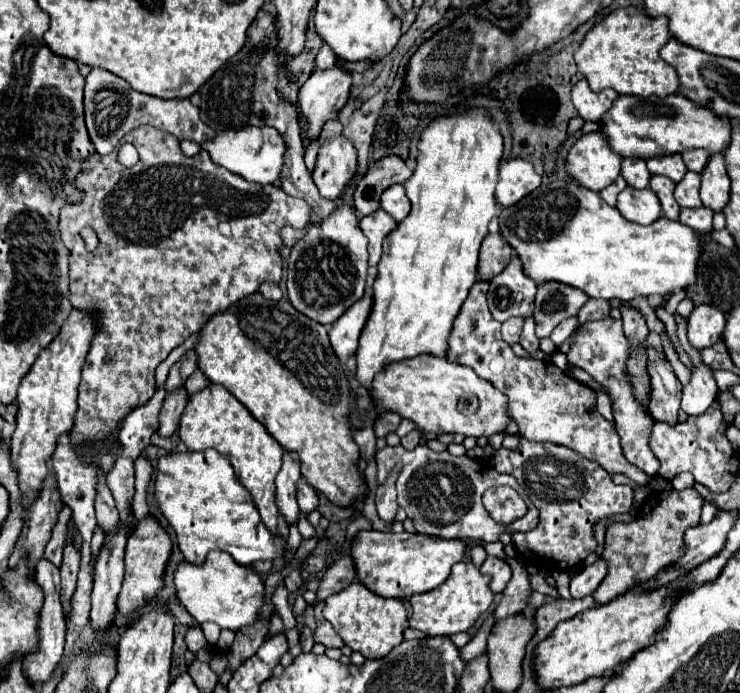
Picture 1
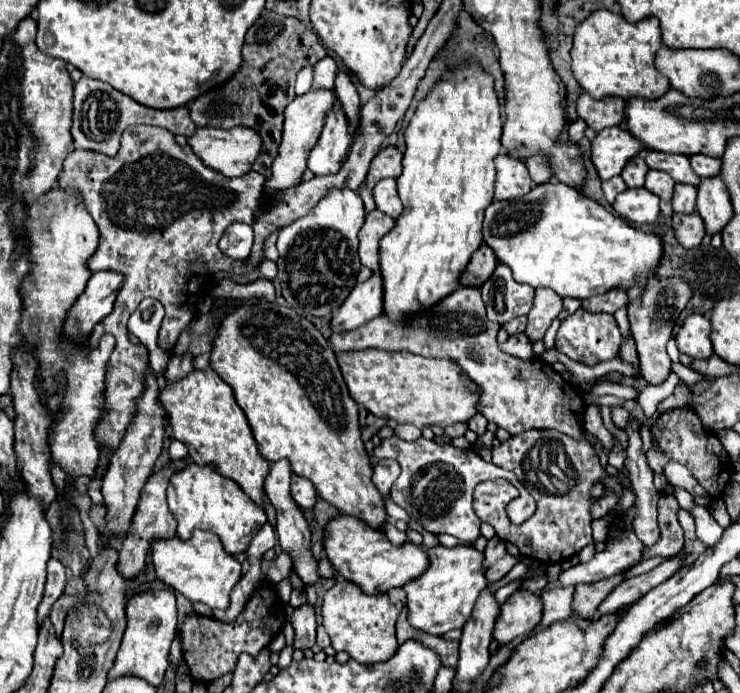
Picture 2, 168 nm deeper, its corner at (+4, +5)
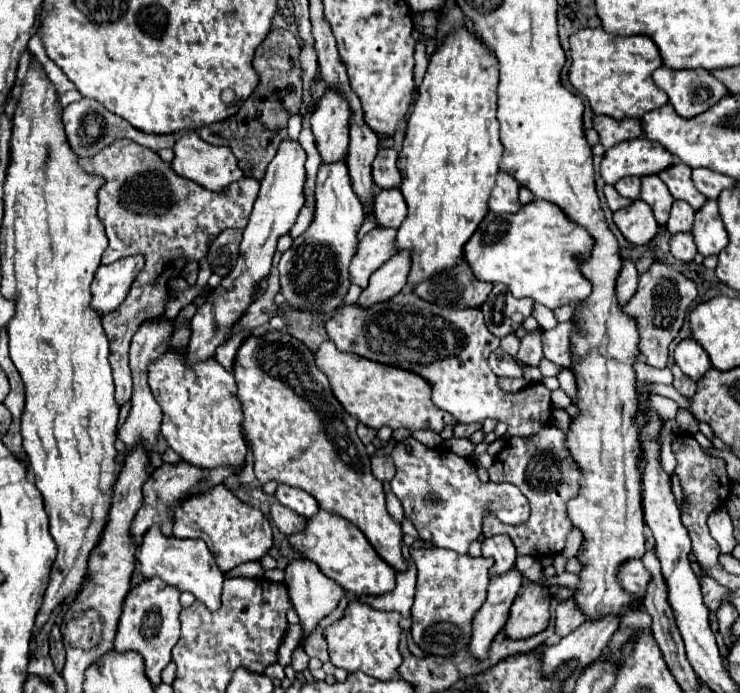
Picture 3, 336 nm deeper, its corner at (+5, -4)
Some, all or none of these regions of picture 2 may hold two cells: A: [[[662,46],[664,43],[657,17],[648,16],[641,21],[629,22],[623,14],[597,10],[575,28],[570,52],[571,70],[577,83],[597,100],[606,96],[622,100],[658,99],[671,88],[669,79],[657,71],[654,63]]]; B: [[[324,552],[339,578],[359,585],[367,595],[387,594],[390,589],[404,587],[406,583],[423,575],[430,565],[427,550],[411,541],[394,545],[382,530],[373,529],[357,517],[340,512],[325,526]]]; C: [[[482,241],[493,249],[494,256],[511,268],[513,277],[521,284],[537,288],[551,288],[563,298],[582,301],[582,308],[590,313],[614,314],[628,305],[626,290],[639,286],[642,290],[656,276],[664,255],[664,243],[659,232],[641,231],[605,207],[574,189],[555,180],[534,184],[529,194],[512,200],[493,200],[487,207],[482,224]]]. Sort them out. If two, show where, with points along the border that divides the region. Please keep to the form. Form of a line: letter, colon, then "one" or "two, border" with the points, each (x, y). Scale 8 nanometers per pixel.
A: one
B: one
C: two, border (625, 290), (623, 288), (611, 288), (604, 293), (588, 296), (582, 301)

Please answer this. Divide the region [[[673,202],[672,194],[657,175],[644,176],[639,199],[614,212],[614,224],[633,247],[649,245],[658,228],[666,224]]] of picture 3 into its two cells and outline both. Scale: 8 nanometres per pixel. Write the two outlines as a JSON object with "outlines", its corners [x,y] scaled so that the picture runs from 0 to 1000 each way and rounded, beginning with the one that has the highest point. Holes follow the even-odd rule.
{"outlines":[[[[888,253],[866,257],[864,289],[878,297],[891,328],[900,323],[911,286],[901,273],[900,266]]],[[[857,289],[828,309],[830,323],[855,356],[877,354],[885,345],[891,325],[878,297],[868,289]]]]}

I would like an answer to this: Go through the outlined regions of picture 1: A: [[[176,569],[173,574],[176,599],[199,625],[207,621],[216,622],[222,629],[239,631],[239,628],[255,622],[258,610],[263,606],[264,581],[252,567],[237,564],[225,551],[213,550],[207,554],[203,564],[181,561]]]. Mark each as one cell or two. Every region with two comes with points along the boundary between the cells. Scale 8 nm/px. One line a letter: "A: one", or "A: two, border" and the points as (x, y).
A: one

